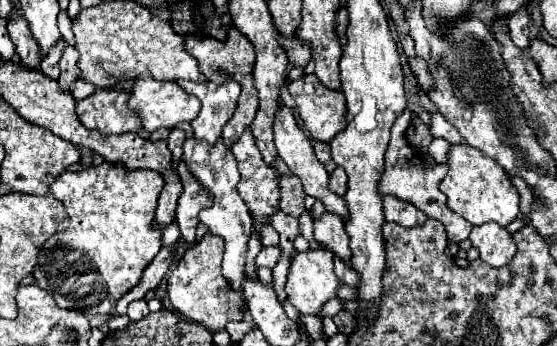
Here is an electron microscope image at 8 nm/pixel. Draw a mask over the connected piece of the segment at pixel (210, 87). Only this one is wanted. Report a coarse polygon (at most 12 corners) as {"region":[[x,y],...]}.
{"region":[[225,72],[215,84],[175,80],[197,96],[191,122],[197,140],[219,140],[233,116],[241,86]]}

